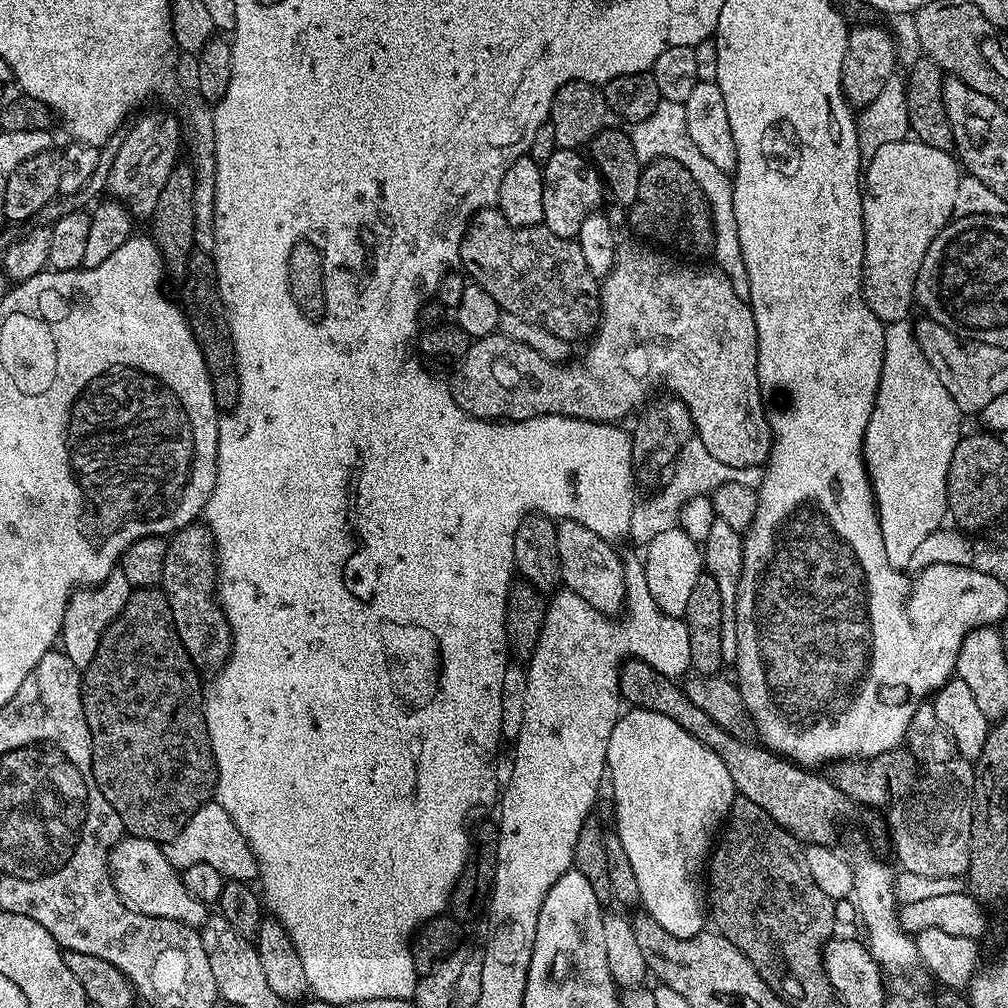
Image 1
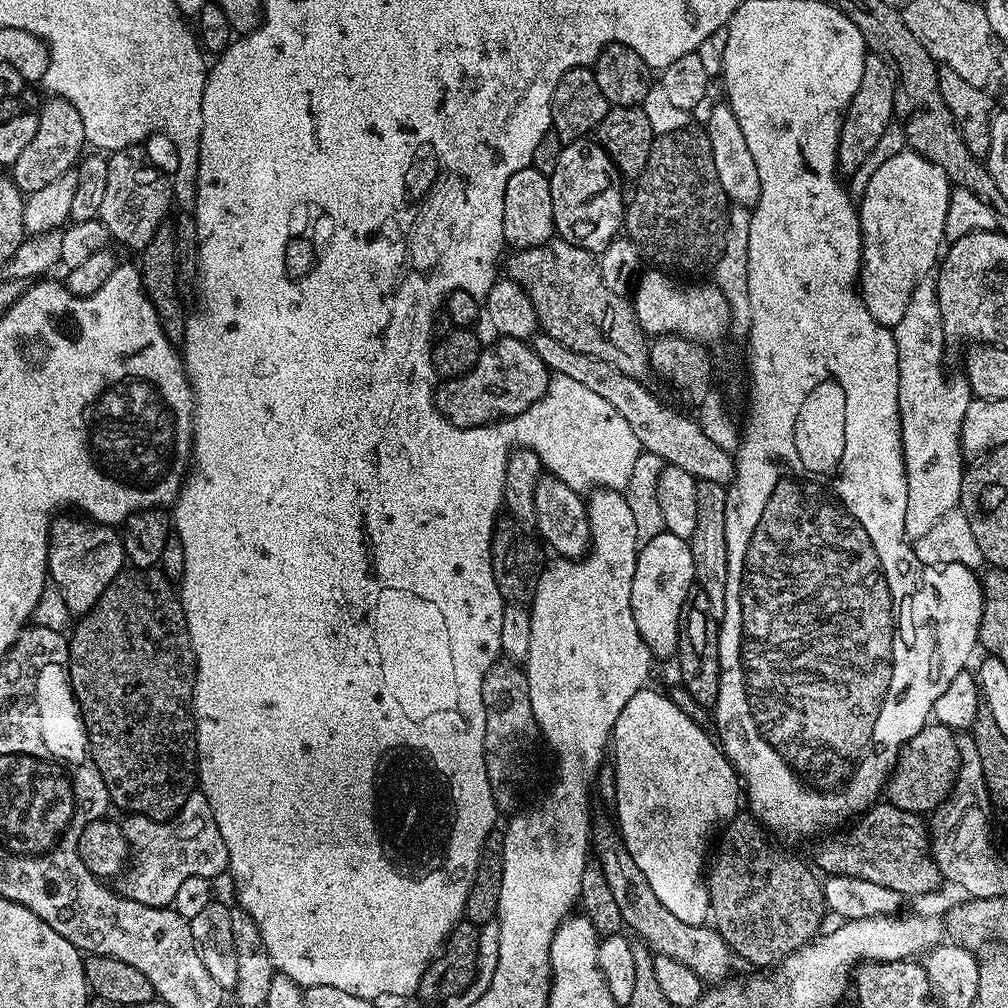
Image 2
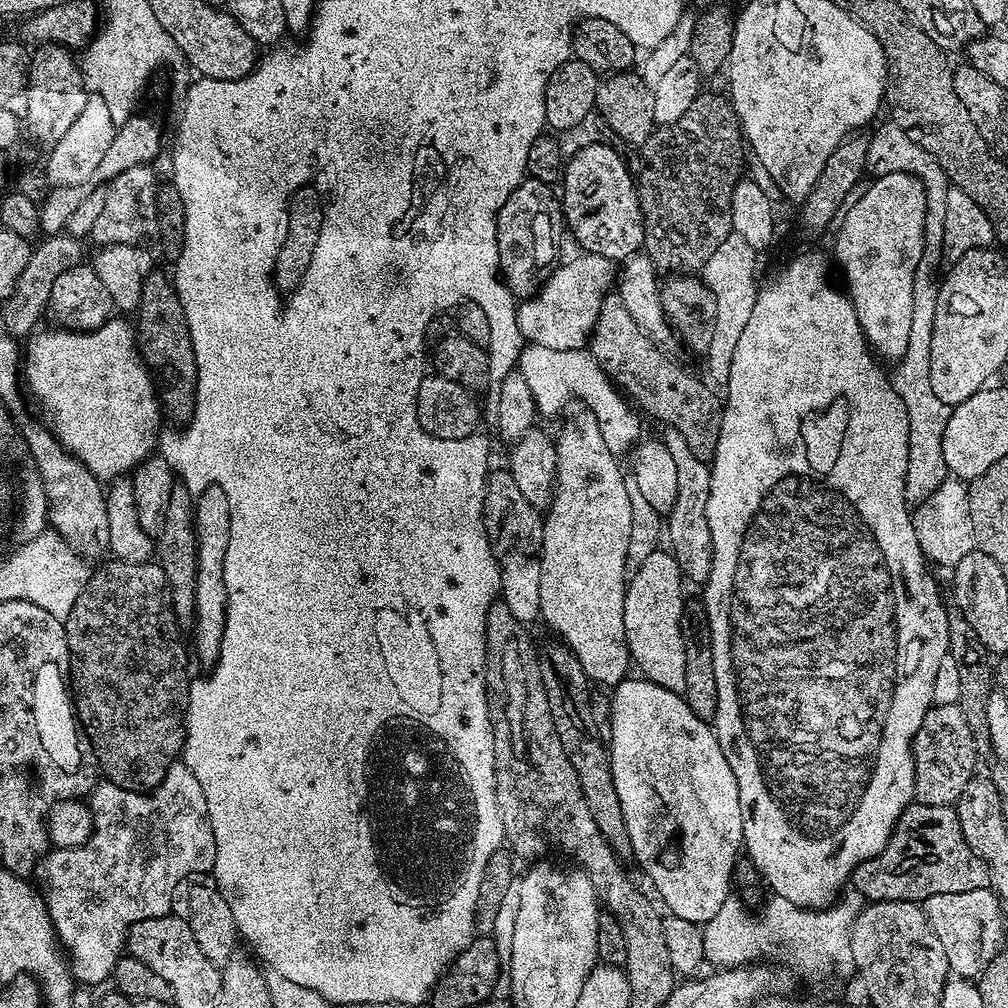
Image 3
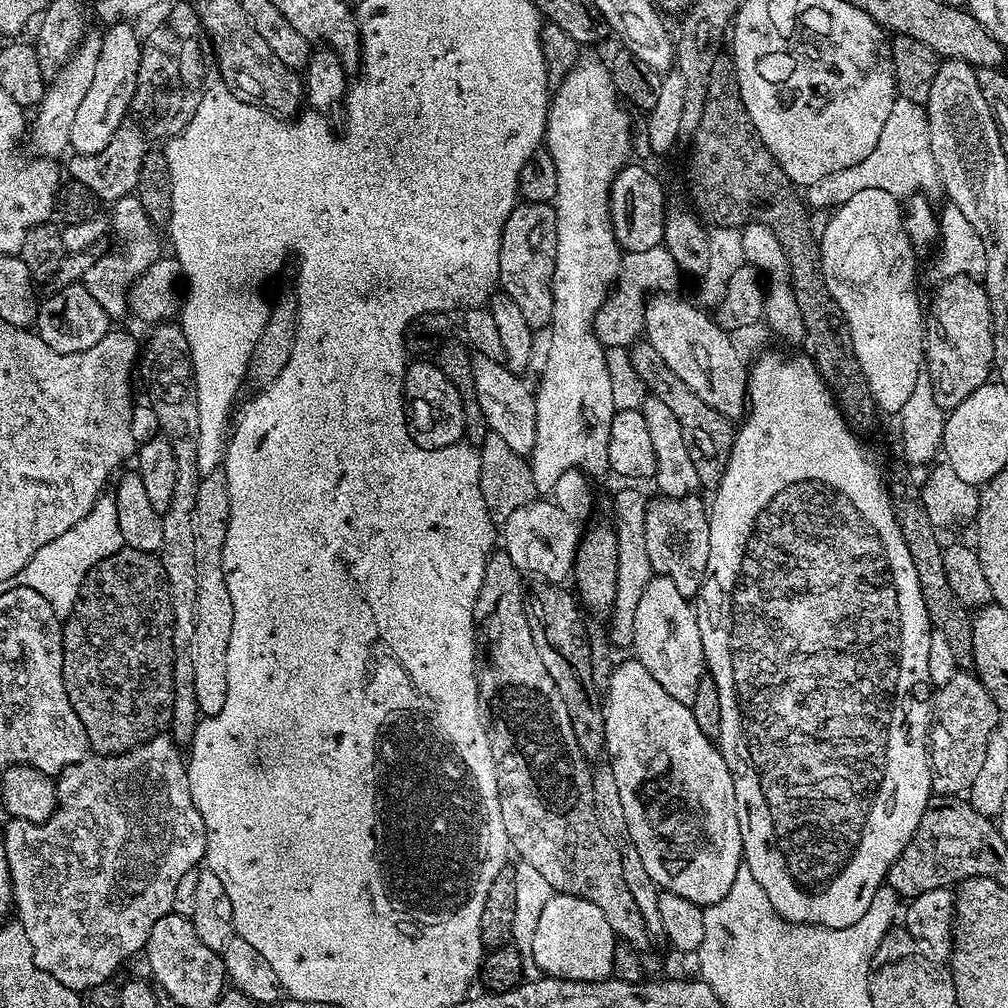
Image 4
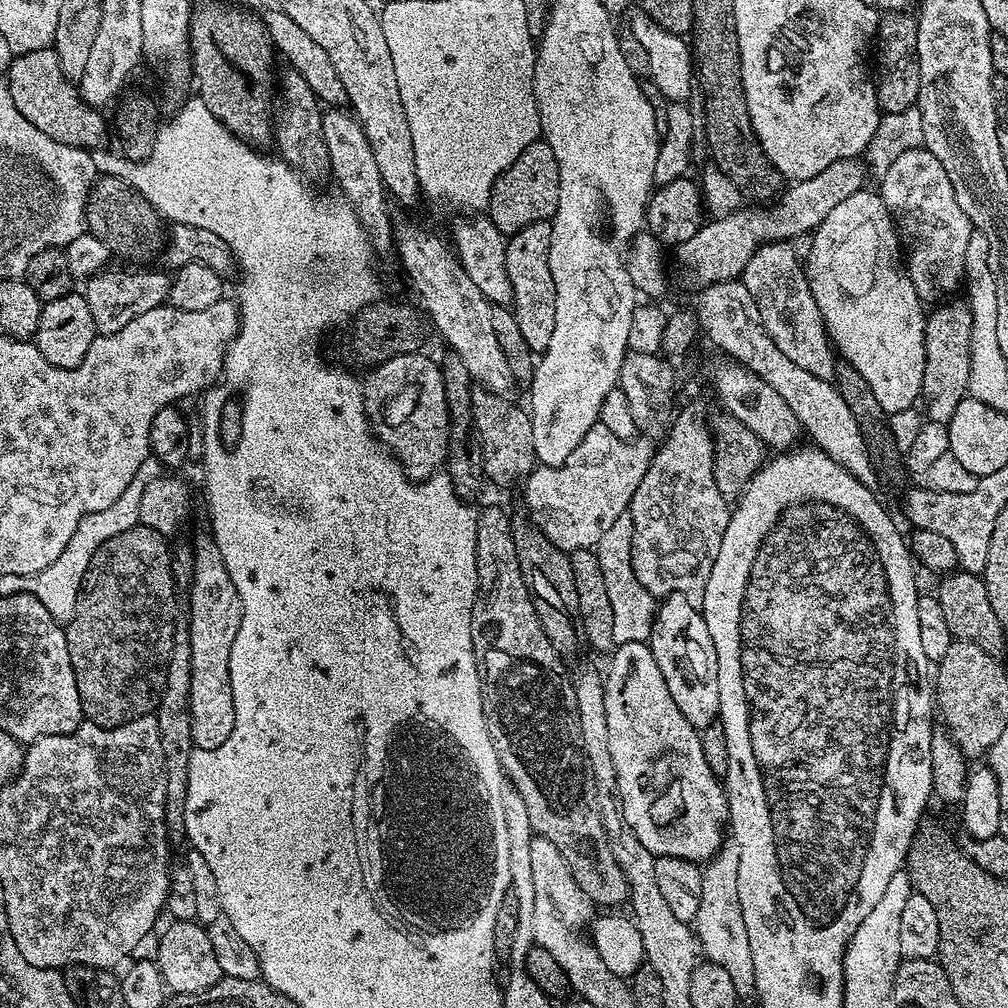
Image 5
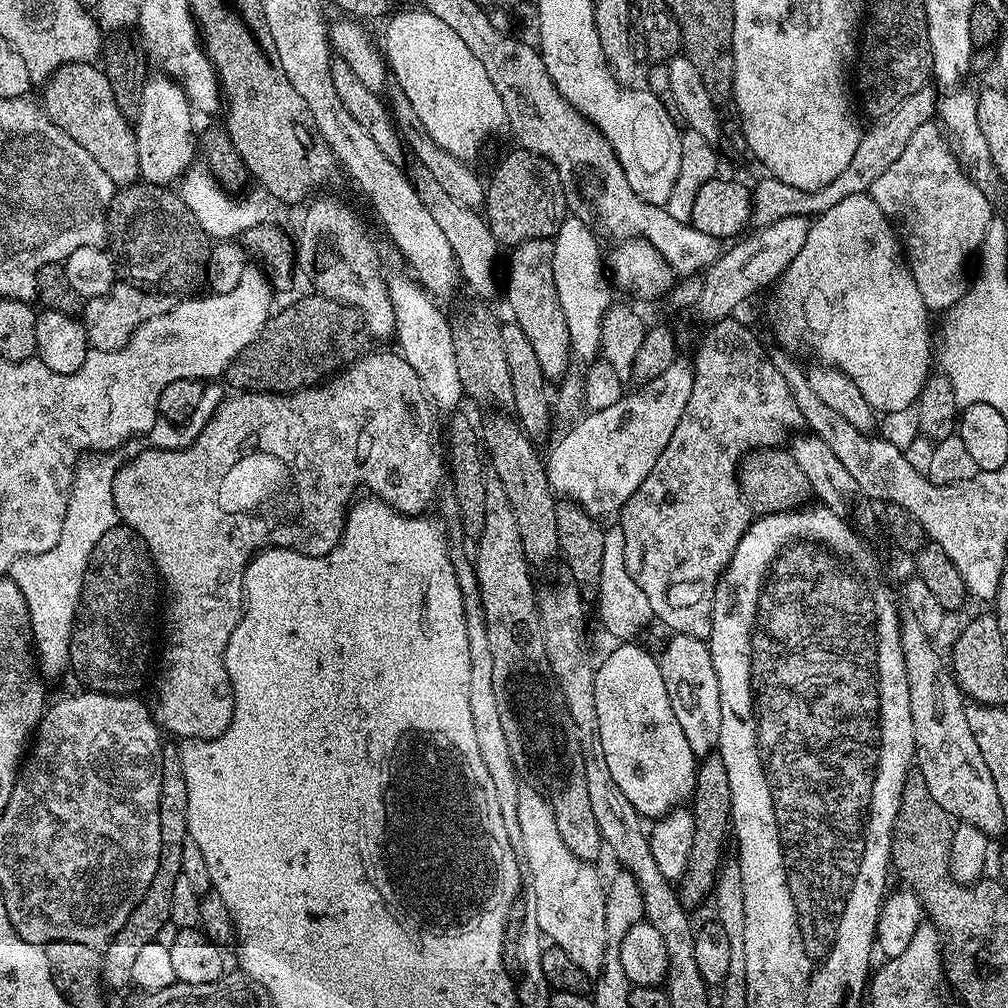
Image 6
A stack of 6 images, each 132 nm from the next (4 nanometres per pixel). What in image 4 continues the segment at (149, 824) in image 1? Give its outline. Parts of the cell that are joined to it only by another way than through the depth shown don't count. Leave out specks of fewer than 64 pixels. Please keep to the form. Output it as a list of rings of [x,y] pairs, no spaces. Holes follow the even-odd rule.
[[[128,548],[110,554],[102,562],[98,562],[86,574],[82,586],[78,590],[78,598],[74,602],[74,610],[63,621],[64,629],[64,665],[62,666],[62,678],[66,686],[66,694],[70,698],[70,706],[74,706],[74,714],[78,714],[78,722],[86,730],[88,747],[93,753],[102,756],[114,756],[121,752],[128,752],[136,740],[144,740],[144,736],[153,736],[159,732],[167,733],[172,723],[172,711],[174,710],[174,674],[172,663],[174,662],[174,650],[169,649],[168,641],[168,599],[164,596],[164,576],[160,576],[160,565],[156,560],[148,556],[140,556],[140,550]],[[104,712],[117,712],[120,716],[104,716]]]

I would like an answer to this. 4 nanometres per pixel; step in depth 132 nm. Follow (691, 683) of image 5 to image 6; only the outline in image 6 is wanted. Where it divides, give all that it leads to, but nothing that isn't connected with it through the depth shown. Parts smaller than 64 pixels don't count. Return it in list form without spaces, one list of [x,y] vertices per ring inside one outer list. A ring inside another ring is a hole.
[[[693,636],[671,637],[673,640],[664,648],[664,653],[659,653],[662,682],[666,682],[666,690],[670,694],[670,706],[674,706],[674,718],[678,718],[678,726],[682,726],[682,734],[686,734],[686,742],[690,742],[690,750],[697,758],[713,755],[714,749],[720,742],[720,691],[718,690],[718,674],[714,670],[712,649],[705,641]]]

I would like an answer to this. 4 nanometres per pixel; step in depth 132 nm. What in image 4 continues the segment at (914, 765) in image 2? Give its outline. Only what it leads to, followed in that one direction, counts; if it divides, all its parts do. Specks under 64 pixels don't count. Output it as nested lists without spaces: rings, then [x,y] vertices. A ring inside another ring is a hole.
[[[957,670],[946,686],[935,689],[932,697],[932,727],[928,734],[928,755],[932,765],[932,790],[937,796],[967,793],[982,761],[986,758],[986,742],[997,731],[1002,713],[987,692],[986,686],[968,670]]]

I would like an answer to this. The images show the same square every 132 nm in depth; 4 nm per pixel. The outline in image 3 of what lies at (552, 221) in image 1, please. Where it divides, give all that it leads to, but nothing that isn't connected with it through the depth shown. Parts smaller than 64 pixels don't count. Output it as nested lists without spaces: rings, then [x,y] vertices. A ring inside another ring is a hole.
[[[588,144],[567,157],[562,173],[562,207],[564,223],[570,229],[570,236],[584,247],[585,253],[602,254],[611,260],[622,262],[641,251],[644,242],[644,215],[640,209],[640,197],[634,176],[628,173],[626,165],[616,152],[608,152],[604,144]]]

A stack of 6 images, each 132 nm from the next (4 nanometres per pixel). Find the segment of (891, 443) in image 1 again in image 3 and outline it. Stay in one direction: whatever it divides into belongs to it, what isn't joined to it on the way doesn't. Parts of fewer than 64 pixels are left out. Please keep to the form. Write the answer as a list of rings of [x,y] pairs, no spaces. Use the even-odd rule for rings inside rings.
[[[885,122],[868,141],[867,171],[872,174],[885,172],[909,172],[924,186],[926,214],[924,215],[924,253],[914,274],[914,302],[908,344],[903,356],[895,361],[896,369],[891,369],[890,379],[898,398],[906,406],[908,415],[908,461],[904,475],[904,499],[909,505],[923,503],[949,475],[946,462],[942,458],[942,434],[946,434],[946,422],[950,406],[930,390],[930,338],[936,317],[938,297],[940,297],[941,277],[936,276],[936,267],[944,254],[944,226],[946,220],[946,194],[950,187],[948,175],[938,166],[929,152],[922,150],[900,127]]]

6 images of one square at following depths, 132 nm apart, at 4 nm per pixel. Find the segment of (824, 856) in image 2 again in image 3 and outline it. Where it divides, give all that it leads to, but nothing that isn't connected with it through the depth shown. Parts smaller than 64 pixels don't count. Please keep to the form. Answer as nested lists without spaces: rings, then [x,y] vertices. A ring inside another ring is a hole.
[[[915,802],[909,804],[898,815],[892,834],[886,846],[874,858],[863,860],[852,872],[850,881],[853,891],[864,897],[869,903],[878,901],[910,901],[921,903],[936,894],[960,894],[963,891],[986,889],[991,885],[989,868],[966,842],[958,822],[955,807],[926,806]]]

